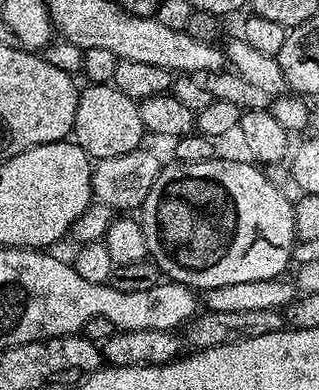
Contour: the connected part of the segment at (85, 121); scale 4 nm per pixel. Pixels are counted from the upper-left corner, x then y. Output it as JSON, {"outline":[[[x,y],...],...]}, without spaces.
{"outline":[[[90,83],[79,90],[72,139],[80,145],[80,149],[84,149],[84,153],[90,156],[91,160],[116,158],[132,153],[143,146],[142,138],[146,134],[140,121],[137,102],[124,97],[120,89],[110,83]]]}

